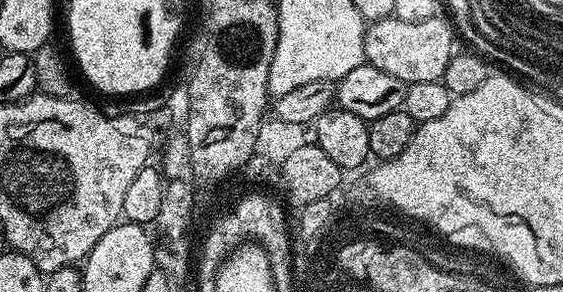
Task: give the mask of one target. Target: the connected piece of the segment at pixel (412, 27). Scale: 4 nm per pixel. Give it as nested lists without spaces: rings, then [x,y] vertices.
[[[395,17],[377,19],[367,24],[364,32],[365,60],[374,69],[398,77],[405,85],[422,81],[441,81],[446,65],[452,60],[453,24],[447,18],[437,17],[430,21],[402,21]]]

